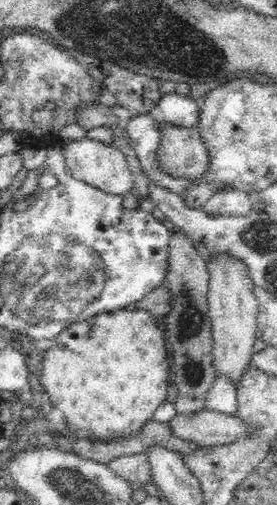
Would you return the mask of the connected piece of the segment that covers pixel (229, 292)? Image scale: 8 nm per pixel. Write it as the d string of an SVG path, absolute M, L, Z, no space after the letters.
M210 251L206 260L208 270L207 303L208 315L212 326L212 359L217 375L227 375L235 386L241 379L242 372L251 366L251 352L258 329L258 299L255 284L247 263L231 251Z

